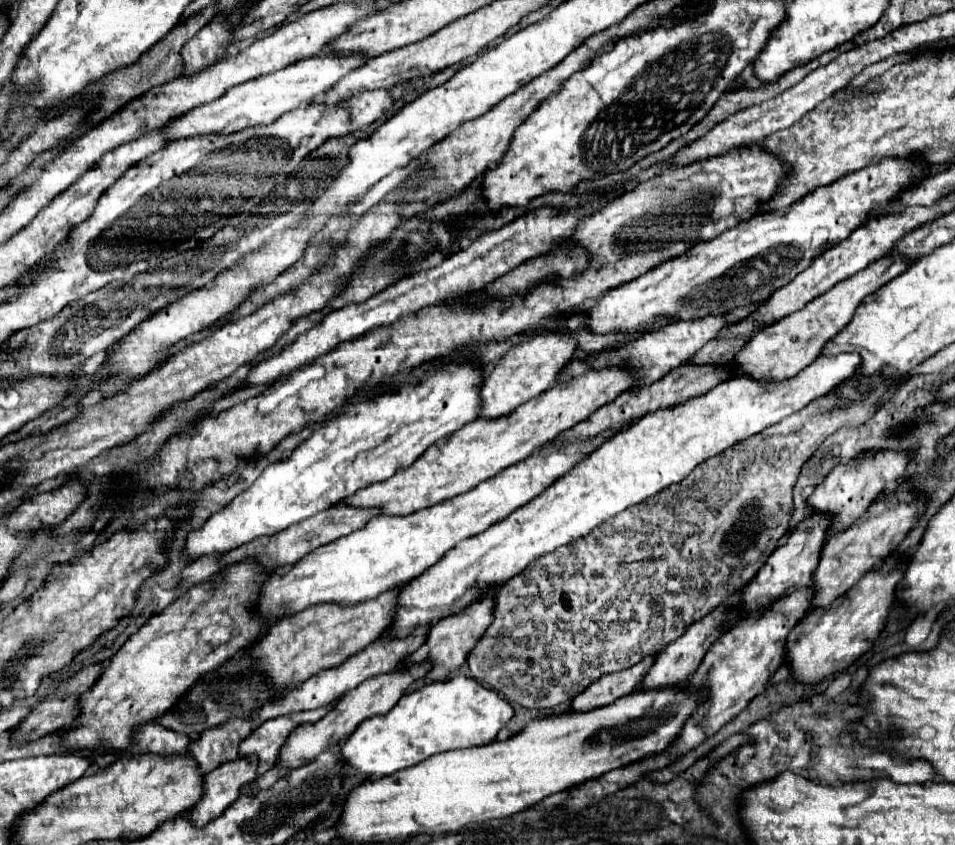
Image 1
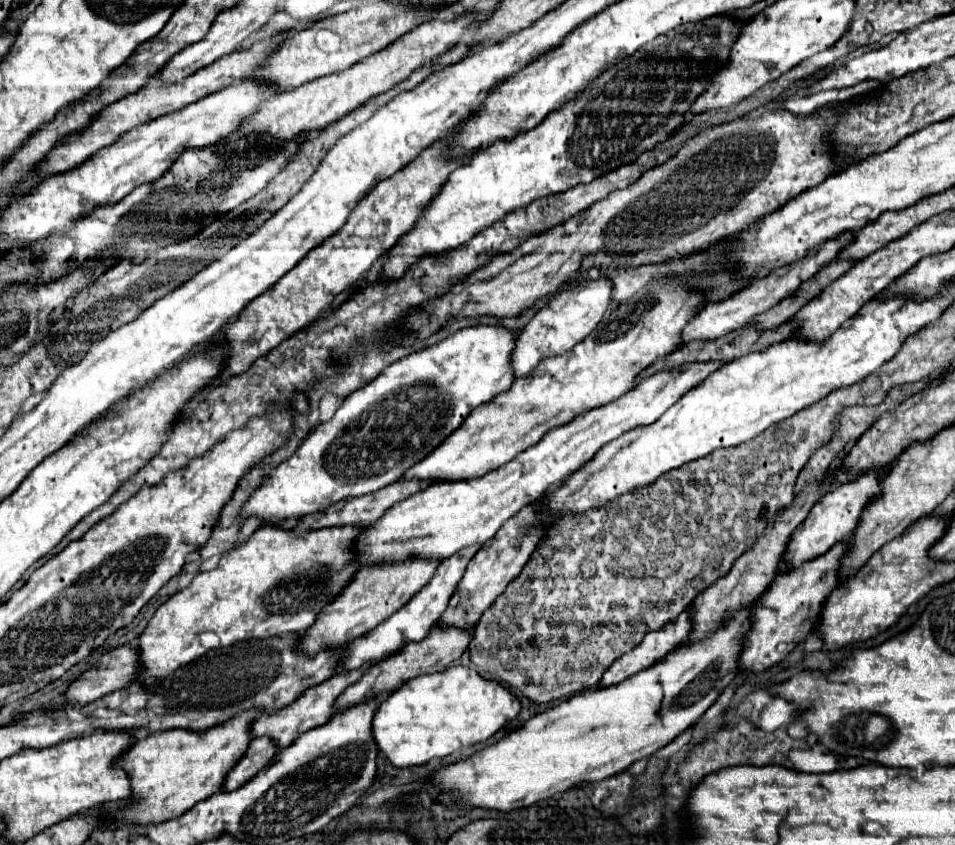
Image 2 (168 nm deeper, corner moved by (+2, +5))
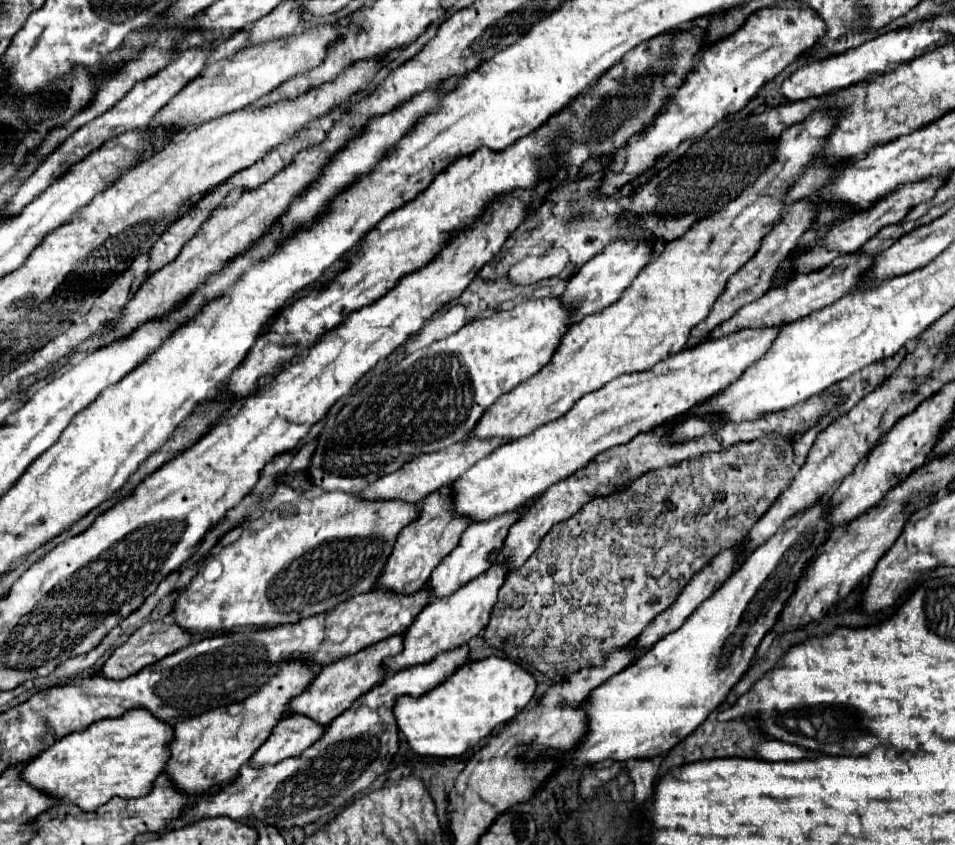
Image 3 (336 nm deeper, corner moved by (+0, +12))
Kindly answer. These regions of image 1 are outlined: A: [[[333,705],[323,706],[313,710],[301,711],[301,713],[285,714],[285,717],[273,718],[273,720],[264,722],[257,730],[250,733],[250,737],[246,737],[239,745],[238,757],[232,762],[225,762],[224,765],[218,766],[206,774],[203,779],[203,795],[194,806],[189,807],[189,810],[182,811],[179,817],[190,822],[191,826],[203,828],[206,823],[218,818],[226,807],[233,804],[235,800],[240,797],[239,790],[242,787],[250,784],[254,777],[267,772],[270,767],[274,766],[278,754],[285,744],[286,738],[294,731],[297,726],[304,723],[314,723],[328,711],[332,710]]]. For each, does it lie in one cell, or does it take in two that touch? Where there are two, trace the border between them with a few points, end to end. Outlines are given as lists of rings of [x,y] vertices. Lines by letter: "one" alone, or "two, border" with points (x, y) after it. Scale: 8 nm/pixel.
A: two, border (238, 756), (253, 755), (258, 763), (256, 767), (257, 774)

